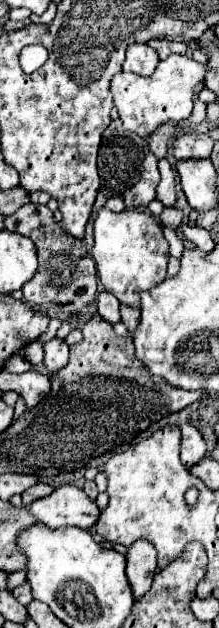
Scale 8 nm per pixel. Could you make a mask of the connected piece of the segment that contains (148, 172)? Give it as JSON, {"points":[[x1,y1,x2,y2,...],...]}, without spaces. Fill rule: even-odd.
{"points":[[146,154,144,158,144,172,140,182,124,194,126,208,140,208,148,206,156,198,156,186,160,182,160,172,158,172,158,160,152,154]]}

